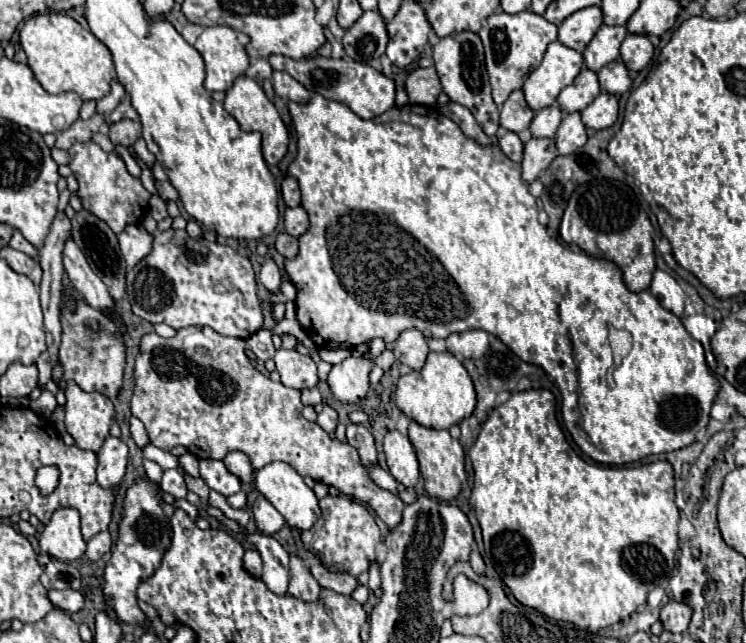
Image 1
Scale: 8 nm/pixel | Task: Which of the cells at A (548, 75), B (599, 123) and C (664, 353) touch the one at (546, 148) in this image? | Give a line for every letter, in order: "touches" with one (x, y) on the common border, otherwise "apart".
A: apart
B: apart
C: touches (521, 176)

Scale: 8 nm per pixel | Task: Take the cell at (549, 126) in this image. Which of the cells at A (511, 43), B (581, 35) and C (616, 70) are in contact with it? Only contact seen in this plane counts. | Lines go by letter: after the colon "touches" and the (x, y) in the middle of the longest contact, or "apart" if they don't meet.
A: apart
B: apart
C: apart

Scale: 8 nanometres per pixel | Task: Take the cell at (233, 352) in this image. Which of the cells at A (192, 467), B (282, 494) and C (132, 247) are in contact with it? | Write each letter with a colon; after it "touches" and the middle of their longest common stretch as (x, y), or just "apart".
A: touches (193, 455)
B: touches (283, 462)
C: apart

